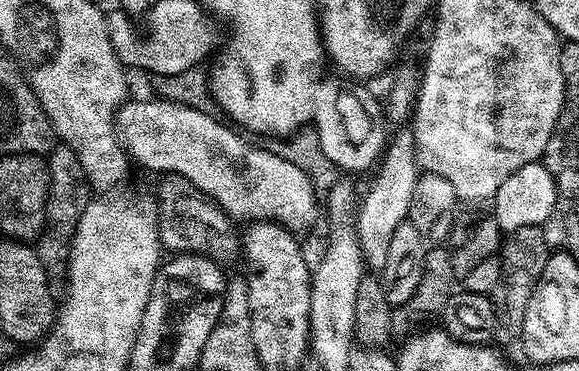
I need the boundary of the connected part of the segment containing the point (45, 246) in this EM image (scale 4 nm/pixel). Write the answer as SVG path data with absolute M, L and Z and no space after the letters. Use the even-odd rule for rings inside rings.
M64 144L55 145L48 155L50 167L50 183L48 184L48 200L46 201L46 223L37 240L36 249L40 256L40 264L44 264L44 272L51 279L62 280L66 277L66 266L70 262L70 245L76 232L76 224L89 204L92 187L86 181L86 173L76 160L76 152Z

